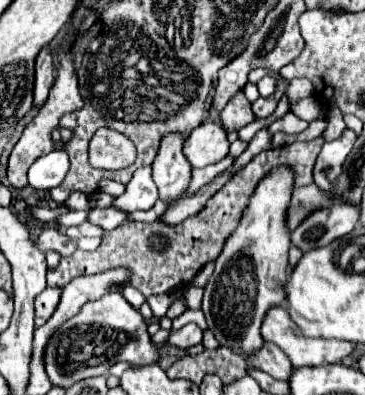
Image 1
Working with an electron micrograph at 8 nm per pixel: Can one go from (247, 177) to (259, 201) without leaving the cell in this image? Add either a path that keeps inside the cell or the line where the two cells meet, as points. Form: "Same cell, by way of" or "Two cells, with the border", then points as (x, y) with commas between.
Two cells, with the border (240, 221), (253, 189), (256, 188), (261, 177), (268, 174), (273, 167)

